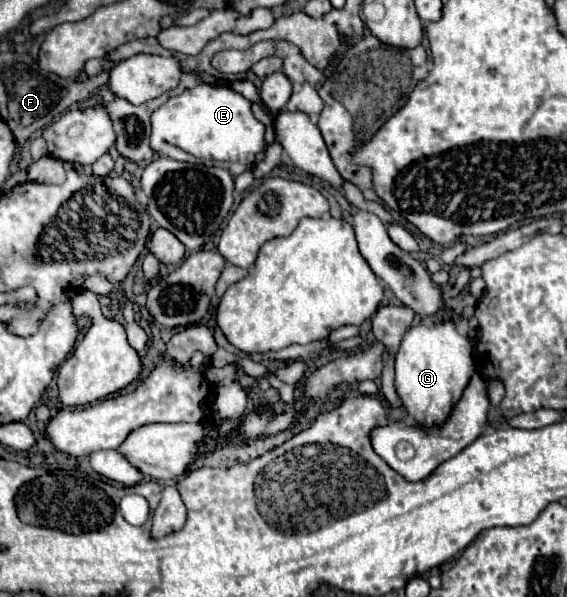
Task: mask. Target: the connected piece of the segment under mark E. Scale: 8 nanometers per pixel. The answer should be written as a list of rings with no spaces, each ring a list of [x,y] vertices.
[[[199,83],[183,95],[171,97],[151,115],[151,147],[159,155],[189,163],[229,169],[235,177],[251,171],[255,155],[265,151],[265,125],[255,119],[251,101],[231,87]]]

